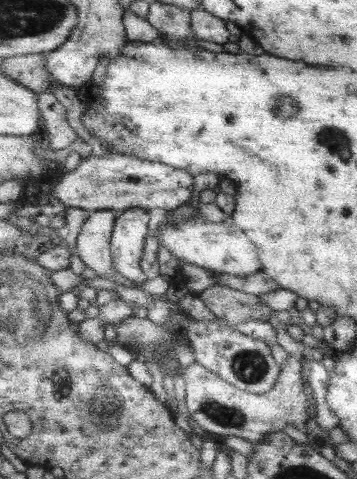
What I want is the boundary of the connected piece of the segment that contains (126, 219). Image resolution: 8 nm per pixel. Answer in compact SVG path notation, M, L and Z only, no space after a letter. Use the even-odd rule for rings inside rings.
M130 207L116 219L112 241L115 266L123 276L140 284L148 280L142 260L150 233L150 214L145 208Z

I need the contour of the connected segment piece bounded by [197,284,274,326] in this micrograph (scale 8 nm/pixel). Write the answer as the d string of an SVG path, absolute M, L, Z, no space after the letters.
M222 285L209 286L197 294L206 306L218 317L230 324L238 324L247 320L263 320L273 314L259 296L234 290Z

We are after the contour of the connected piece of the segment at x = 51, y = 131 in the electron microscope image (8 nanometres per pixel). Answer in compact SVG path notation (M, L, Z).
M38 92L36 95L40 100L40 112L50 140L46 147L54 151L73 148L79 137L69 126L65 105L52 92Z

